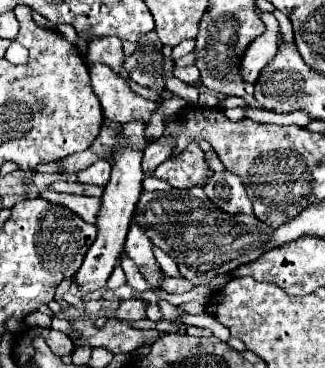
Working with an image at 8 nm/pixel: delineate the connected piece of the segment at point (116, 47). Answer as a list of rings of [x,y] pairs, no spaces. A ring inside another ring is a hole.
[[[103,37],[103,39],[95,39],[89,43],[89,51],[87,51],[87,61],[91,65],[95,63],[105,63],[109,65],[117,75],[121,75],[123,79],[129,79],[123,63],[125,63],[125,55],[123,55],[123,43],[119,37]]]

